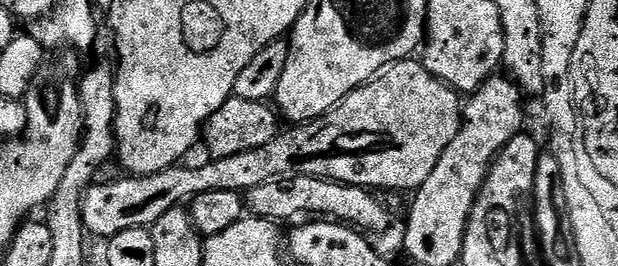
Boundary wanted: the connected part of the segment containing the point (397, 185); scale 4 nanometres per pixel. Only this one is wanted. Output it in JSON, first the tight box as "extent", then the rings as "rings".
{"extent":[82,59,462,238],"rings":[[[419,59],[398,60],[396,63],[388,65],[375,80],[369,80],[361,88],[351,92],[337,108],[332,109],[325,116],[319,116],[316,120],[308,121],[307,124],[297,124],[281,131],[280,135],[273,138],[270,142],[266,142],[266,146],[258,146],[258,150],[246,150],[243,154],[230,154],[230,158],[218,158],[217,160],[208,158],[205,159],[205,164],[200,164],[197,168],[177,166],[162,170],[158,174],[150,174],[149,176],[124,174],[121,175],[121,180],[108,180],[105,184],[100,184],[101,182],[93,183],[92,187],[84,193],[84,205],[82,206],[84,230],[89,237],[103,236],[103,238],[109,238],[118,234],[119,231],[131,230],[135,227],[151,229],[152,224],[158,222],[158,218],[162,218],[162,214],[166,214],[166,210],[174,210],[181,207],[185,202],[191,201],[193,196],[206,194],[210,190],[230,190],[231,192],[243,194],[249,192],[254,186],[262,186],[262,182],[270,182],[270,178],[278,178],[279,176],[317,176],[323,180],[336,180],[339,184],[353,184],[359,188],[369,190],[389,188],[392,192],[409,191],[408,193],[411,193],[413,190],[420,188],[422,182],[426,182],[426,178],[430,178],[430,173],[434,171],[434,166],[438,166],[438,158],[442,158],[442,150],[446,150],[446,146],[450,146],[450,142],[454,139],[454,134],[458,134],[461,115],[462,100],[456,89],[451,88],[448,84],[443,84],[434,74],[430,74],[430,70],[426,70]]]}

